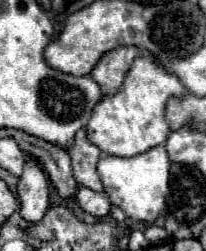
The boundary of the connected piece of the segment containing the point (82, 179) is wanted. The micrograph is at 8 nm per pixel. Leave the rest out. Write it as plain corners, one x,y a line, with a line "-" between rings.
80,130
74,136
72,146
68,148
68,154
72,158
72,170
74,170
74,178
76,182
80,182
82,186
100,192
102,190
102,182
100,176
96,172
96,164
102,156
100,148
96,148
94,144
90,144
86,140
86,132

